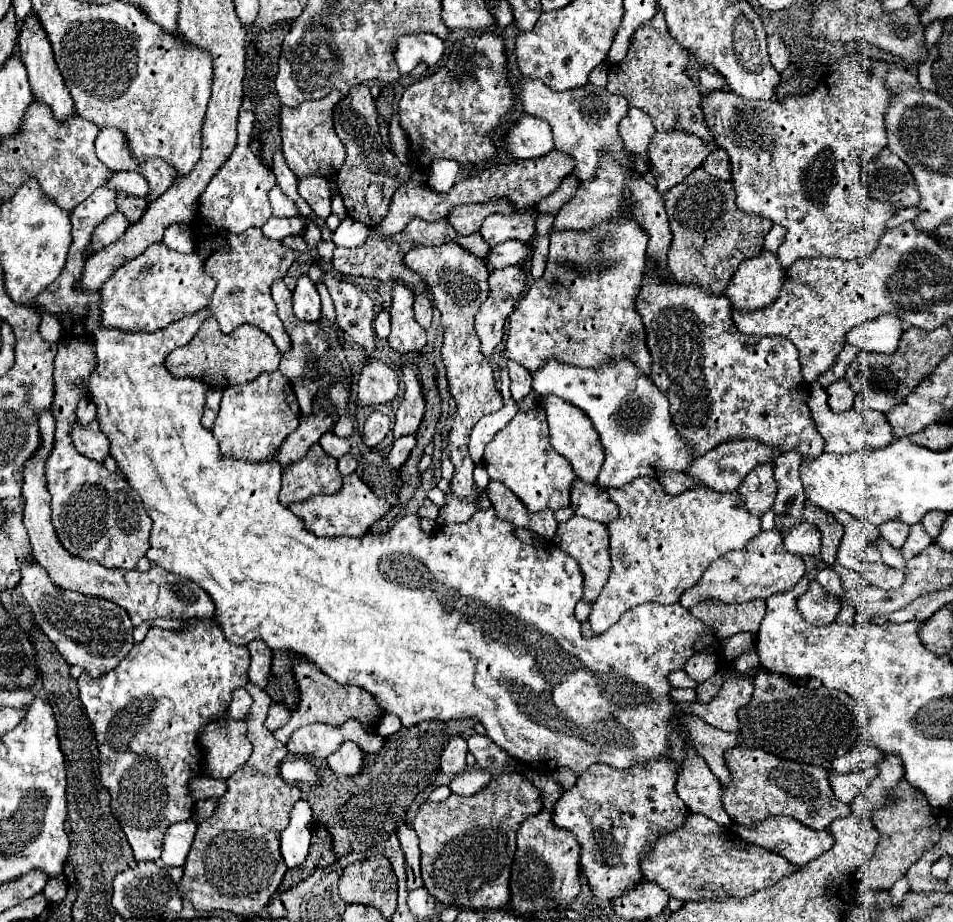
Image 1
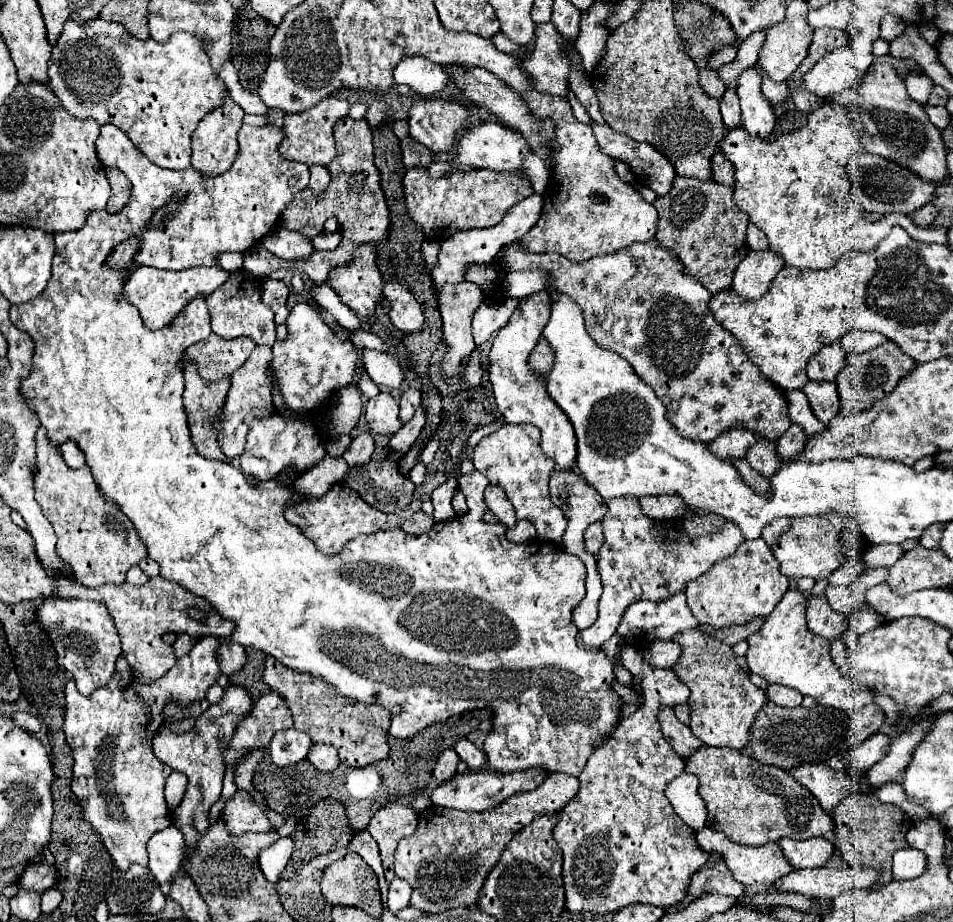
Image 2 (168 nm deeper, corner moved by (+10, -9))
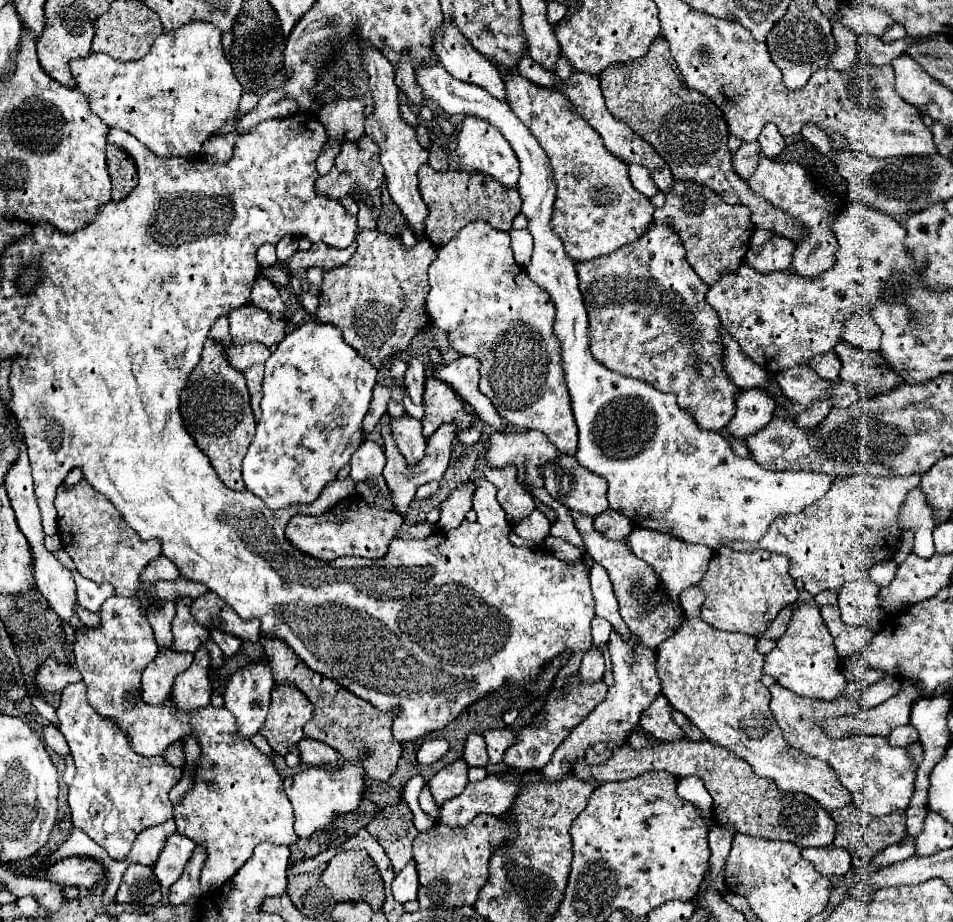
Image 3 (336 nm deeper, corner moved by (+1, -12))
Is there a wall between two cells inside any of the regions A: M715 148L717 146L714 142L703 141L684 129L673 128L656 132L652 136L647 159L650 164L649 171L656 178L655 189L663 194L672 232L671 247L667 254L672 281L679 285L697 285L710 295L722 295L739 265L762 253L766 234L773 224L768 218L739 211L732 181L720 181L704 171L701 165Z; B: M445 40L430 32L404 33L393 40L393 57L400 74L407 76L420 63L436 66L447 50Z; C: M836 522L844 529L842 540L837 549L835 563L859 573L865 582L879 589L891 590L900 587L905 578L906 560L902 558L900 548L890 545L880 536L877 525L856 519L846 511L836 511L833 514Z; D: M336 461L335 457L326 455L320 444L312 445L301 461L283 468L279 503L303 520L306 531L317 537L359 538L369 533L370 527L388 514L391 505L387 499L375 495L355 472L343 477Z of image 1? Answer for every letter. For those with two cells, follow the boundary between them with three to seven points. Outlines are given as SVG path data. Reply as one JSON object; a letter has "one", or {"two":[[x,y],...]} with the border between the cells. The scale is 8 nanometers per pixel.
{"A":{"two":[[700,167],[694,168],[682,180],[662,193]]},"B":"one","C":{"two":[[879,535],[875,540],[875,546],[881,558],[891,566],[903,571]]},"D":{"two":[[343,477],[341,486],[336,492],[314,494],[304,500],[291,502],[287,506]]}}

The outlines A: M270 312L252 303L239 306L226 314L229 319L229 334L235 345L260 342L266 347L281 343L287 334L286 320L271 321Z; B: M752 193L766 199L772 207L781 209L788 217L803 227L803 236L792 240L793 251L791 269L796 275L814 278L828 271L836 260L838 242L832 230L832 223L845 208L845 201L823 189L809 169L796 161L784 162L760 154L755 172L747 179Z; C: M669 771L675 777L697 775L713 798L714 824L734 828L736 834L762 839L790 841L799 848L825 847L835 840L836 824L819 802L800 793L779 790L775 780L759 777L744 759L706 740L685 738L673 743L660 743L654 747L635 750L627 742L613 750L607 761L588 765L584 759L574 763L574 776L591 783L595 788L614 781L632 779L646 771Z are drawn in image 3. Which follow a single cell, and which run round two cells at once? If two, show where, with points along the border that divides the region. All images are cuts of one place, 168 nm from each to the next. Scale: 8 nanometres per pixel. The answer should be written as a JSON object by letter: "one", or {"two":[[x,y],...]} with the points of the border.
{"A":"one","B":"one","C":"one"}

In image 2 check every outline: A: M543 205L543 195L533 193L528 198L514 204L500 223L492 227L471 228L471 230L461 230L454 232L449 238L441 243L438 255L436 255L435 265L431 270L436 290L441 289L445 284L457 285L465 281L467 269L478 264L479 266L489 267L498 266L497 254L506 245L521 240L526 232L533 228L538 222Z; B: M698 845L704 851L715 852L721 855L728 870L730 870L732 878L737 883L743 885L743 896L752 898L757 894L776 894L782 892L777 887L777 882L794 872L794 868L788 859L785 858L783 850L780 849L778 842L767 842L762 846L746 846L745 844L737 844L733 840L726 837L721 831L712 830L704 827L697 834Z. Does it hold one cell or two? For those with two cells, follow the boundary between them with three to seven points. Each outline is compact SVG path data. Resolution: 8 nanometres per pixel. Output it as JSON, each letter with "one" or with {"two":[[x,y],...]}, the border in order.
{"A":"one","B":"one"}

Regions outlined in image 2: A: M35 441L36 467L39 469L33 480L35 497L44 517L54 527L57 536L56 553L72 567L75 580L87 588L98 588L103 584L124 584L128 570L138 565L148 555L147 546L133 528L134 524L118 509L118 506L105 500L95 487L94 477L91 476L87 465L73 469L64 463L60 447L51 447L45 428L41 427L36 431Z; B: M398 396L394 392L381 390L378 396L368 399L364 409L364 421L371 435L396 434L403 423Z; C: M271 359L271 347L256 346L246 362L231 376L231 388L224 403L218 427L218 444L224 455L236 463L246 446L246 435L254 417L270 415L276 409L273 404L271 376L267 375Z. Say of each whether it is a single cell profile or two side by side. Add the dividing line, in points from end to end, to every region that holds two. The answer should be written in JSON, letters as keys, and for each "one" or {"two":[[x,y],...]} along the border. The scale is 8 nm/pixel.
{"A":"one","B":"one","C":"one"}

